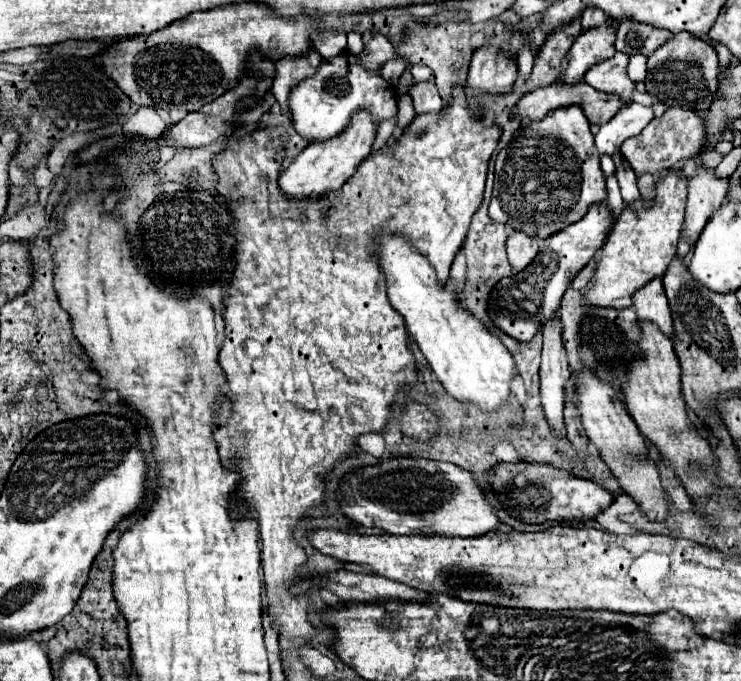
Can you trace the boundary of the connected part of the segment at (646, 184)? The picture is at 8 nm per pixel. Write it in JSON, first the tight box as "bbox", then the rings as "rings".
{"bbox":[637,174,655,207],"rings":[[[644,174],[637,178],[637,186],[641,195],[646,198],[646,206],[650,207],[652,203],[652,195],[655,191],[655,178],[651,174]]]}

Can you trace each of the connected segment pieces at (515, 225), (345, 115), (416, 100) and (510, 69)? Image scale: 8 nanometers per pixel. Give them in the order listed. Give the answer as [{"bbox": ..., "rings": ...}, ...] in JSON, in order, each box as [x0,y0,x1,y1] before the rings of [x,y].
[{"bbox":[489,106,605,240],"rings":[[[569,106],[549,112],[543,120],[521,126],[513,142],[499,152],[495,162],[495,186],[489,204],[489,216],[495,222],[511,226],[513,230],[521,230],[527,232],[527,236],[545,240],[551,234],[563,230],[565,226],[581,220],[593,204],[599,204],[605,198],[605,178],[599,168],[599,156],[593,146],[589,122],[579,106]]]},{"bbox":[289,52,397,142],"rings":[[[343,52],[333,60],[323,60],[315,76],[297,84],[289,98],[293,126],[309,142],[323,142],[339,136],[351,124],[353,114],[359,110],[367,110],[377,126],[397,114],[397,98],[393,86],[379,76],[379,70],[365,70],[361,64],[361,54],[355,56],[349,52]]]},{"bbox":[411,82,443,114],"rings":[[[417,82],[411,90],[411,98],[417,114],[437,112],[439,108],[443,108],[443,100],[433,82]]]},{"bbox":[467,28,517,94],"rings":[[[507,28],[499,36],[493,36],[479,50],[475,50],[467,76],[467,86],[471,90],[505,94],[513,88],[513,82],[517,80],[515,58],[507,56],[505,52],[499,52],[503,40],[509,38],[509,32],[511,28]]]}]

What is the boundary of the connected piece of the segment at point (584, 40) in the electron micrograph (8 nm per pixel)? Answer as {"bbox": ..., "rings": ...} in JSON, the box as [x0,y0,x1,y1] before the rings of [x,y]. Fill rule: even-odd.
{"bbox":[563,24,615,84],"rings":[[[609,24],[603,28],[593,28],[583,32],[569,50],[569,66],[563,74],[563,82],[567,84],[581,82],[591,66],[615,54],[613,42],[615,42],[615,30]]]}

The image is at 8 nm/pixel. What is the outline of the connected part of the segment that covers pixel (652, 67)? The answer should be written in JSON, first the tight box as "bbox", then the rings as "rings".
{"bbox":[645,32,719,112],"rings":[[[679,32],[671,36],[671,40],[663,44],[663,48],[657,48],[647,58],[645,86],[647,86],[647,92],[657,102],[663,102],[667,106],[681,104],[687,110],[705,112],[717,96],[717,88],[719,88],[717,76],[719,76],[719,68],[717,68],[715,48],[693,34]]]}

